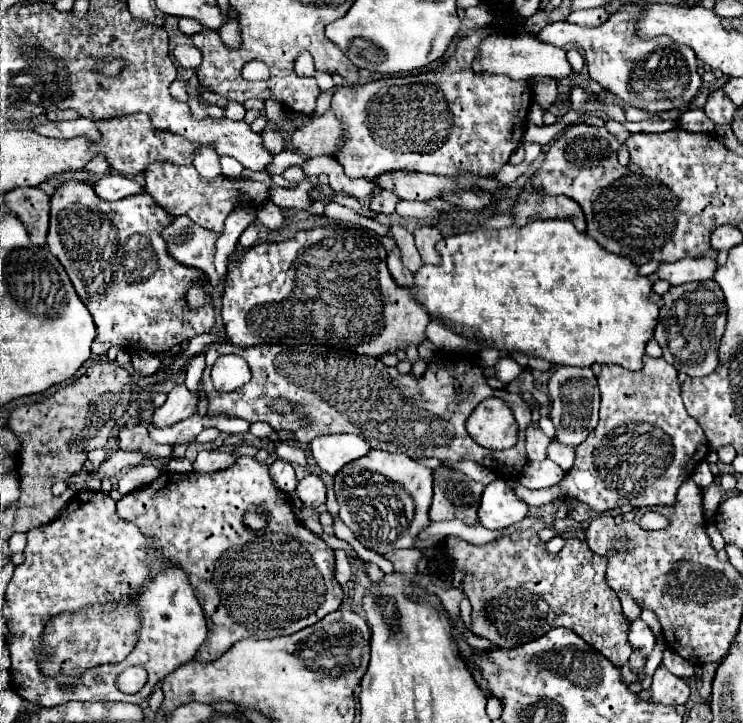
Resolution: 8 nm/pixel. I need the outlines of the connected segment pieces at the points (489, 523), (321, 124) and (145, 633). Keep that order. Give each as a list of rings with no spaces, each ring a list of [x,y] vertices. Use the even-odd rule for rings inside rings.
[[[502,480],[490,482],[480,500],[478,522],[484,528],[506,528],[518,524],[528,514],[528,504],[518,500],[512,488]]]
[[[328,110],[318,118],[312,116],[306,126],[298,128],[290,138],[290,148],[298,150],[308,158],[314,158],[320,154],[334,156],[340,148],[340,138],[342,138],[340,122]]]
[[[82,490],[70,498],[70,502],[60,512],[58,518],[54,518],[52,522],[48,522],[40,528],[26,532],[28,544],[24,550],[24,562],[14,568],[14,574],[8,584],[8,592],[6,592],[8,610],[6,610],[4,638],[10,646],[10,656],[12,656],[12,668],[10,668],[12,688],[24,700],[28,700],[32,704],[38,704],[38,698],[40,698],[40,706],[60,706],[68,700],[84,700],[84,702],[114,700],[114,702],[142,704],[152,694],[156,682],[166,678],[178,666],[196,658],[198,648],[204,644],[204,640],[208,636],[208,624],[206,624],[204,610],[202,610],[198,598],[194,596],[194,590],[188,584],[188,576],[186,576],[184,568],[166,564],[166,568],[158,568],[158,574],[152,576],[150,564],[152,564],[152,560],[156,560],[156,540],[144,536],[136,524],[118,518],[114,504],[116,502],[104,492]],[[120,602],[122,604],[134,602],[138,606],[138,618],[140,618],[138,640],[134,644],[134,650],[128,654],[128,658],[124,658],[118,664],[102,664],[102,666],[88,670],[82,678],[74,680],[72,688],[60,686],[62,682],[68,682],[68,680],[62,680],[62,676],[46,678],[40,674],[40,670],[36,668],[36,640],[40,640],[40,632],[43,632],[48,620],[52,620],[54,616],[64,614],[64,612],[76,614],[78,610],[86,608],[88,604],[120,604]],[[134,664],[142,664],[148,670],[148,682],[140,692],[128,696],[128,694],[122,694],[114,686],[114,680],[116,680],[118,672],[122,672],[128,666],[134,666]]]

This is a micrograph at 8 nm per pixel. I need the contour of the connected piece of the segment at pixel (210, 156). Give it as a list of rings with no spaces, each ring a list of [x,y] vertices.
[[[198,148],[198,152],[194,152],[194,168],[198,170],[198,174],[204,180],[214,180],[216,176],[220,176],[220,162],[218,162],[218,154],[214,148]]]

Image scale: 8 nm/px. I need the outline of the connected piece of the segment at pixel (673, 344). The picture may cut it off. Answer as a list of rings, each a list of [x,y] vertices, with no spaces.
[[[714,280],[688,282],[672,286],[662,296],[662,300],[664,306],[660,308],[660,318],[654,330],[654,338],[660,344],[666,362],[674,364],[678,372],[684,372],[688,376],[706,376],[714,372],[718,364],[716,348],[720,346],[720,336],[724,334],[724,324],[726,324],[726,308],[720,286],[716,286]]]

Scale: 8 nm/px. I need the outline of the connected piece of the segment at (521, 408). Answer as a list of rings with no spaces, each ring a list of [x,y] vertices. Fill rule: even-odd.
[[[220,342],[220,344],[210,344],[208,352],[206,352],[206,370],[202,376],[202,384],[206,390],[206,398],[208,398],[208,416],[234,416],[234,418],[242,418],[246,422],[268,422],[274,430],[292,430],[294,438],[298,442],[310,442],[316,436],[322,434],[338,434],[338,432],[348,432],[348,434],[356,434],[362,436],[372,448],[378,450],[386,450],[386,452],[404,452],[410,458],[422,458],[422,456],[436,456],[440,460],[474,460],[486,468],[490,468],[494,474],[504,476],[504,478],[512,478],[518,476],[522,472],[522,468],[526,466],[526,450],[524,450],[524,430],[530,424],[530,416],[532,410],[530,406],[520,398],[520,394],[510,394],[506,390],[493,390],[487,383],[483,375],[483,368],[475,363],[474,368],[468,366],[470,376],[466,376],[466,386],[462,388],[462,392],[456,394],[452,380],[458,376],[456,372],[456,364],[448,360],[446,368],[436,368],[434,362],[428,366],[428,370],[424,372],[424,376],[420,380],[414,380],[410,374],[400,374],[396,368],[384,366],[382,360],[378,358],[368,358],[368,356],[360,356],[354,352],[346,352],[346,350],[328,350],[324,346],[314,348],[314,346],[280,346],[280,344],[262,344],[262,346],[252,346],[252,348],[236,348],[230,342]],[[224,354],[236,354],[242,356],[250,370],[252,370],[252,380],[232,392],[218,392],[212,386],[210,380],[210,368],[212,364],[224,356]],[[490,396],[498,396],[502,398],[510,408],[512,414],[518,422],[520,428],[520,436],[518,436],[518,444],[510,450],[486,450],[484,446],[476,444],[468,432],[466,432],[466,418],[472,414],[472,410],[486,398]],[[274,398],[288,398],[292,402],[300,404],[300,412],[288,414],[288,416],[280,416],[274,414],[270,410],[270,402]]]

